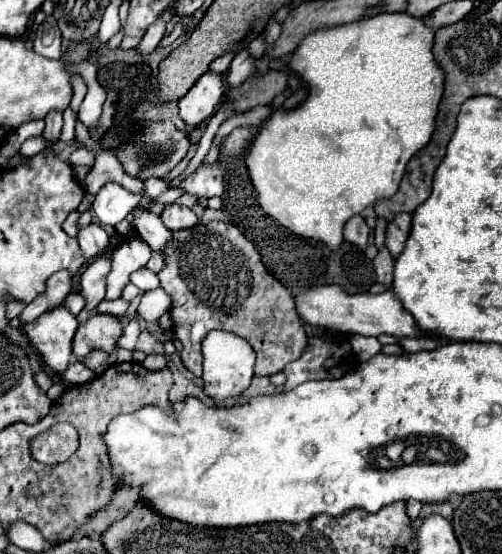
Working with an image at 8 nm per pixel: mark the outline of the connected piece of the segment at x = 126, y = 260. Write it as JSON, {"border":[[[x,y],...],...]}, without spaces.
{"border":[[[128,238],[114,250],[112,272],[106,282],[106,300],[116,300],[122,294],[122,288],[130,282],[130,274],[138,268],[144,268],[150,260],[152,250],[138,238]]]}

